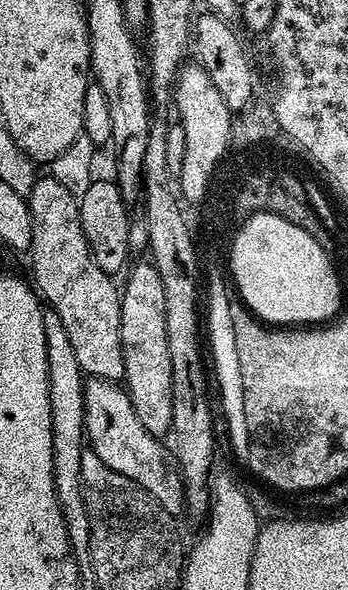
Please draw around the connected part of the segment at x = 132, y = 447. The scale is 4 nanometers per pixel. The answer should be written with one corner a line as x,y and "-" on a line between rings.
91,377
85,381
84,386
84,428
91,451
98,454
98,458
108,469
142,486
154,499
160,503
162,508
172,517
179,517
185,511
184,502
184,480
181,477
180,465
176,460
175,453
163,445
164,442
154,435
150,435
142,422
139,421
137,412
133,408
132,399
127,391
115,381
100,380

